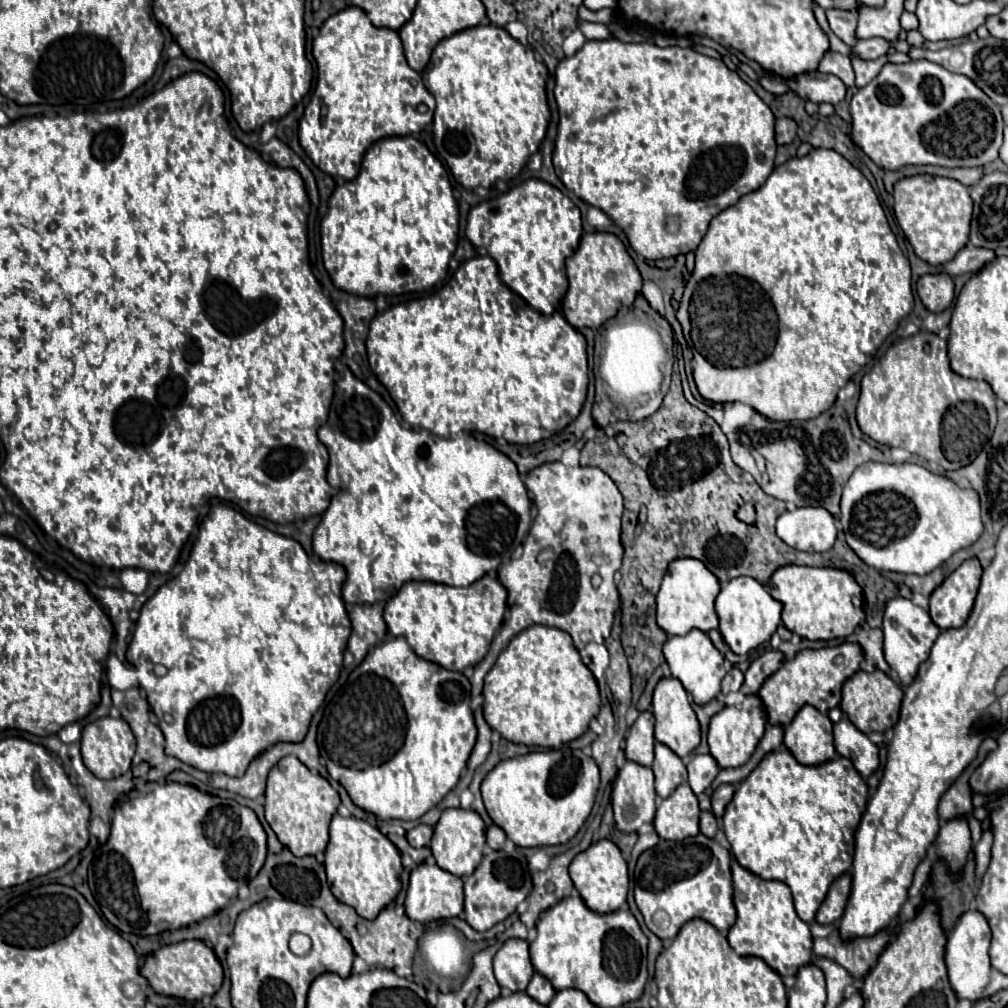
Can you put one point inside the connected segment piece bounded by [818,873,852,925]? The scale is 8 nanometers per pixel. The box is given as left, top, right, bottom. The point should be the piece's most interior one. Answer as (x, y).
(833, 907)

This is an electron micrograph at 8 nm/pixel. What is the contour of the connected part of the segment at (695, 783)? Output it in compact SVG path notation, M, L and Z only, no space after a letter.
M710 753L692 755L692 759L688 761L686 769L688 769L688 785L692 787L692 791L696 795L700 795L706 787L710 787L710 783L720 773L720 767L718 767L716 759Z

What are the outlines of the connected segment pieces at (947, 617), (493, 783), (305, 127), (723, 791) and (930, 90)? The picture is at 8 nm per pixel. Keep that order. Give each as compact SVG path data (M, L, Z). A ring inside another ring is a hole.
M976 557L966 559L946 581L930 595L930 617L940 629L962 627L974 607L980 587L982 565Z
M580 749L538 751L500 761L482 781L484 807L506 837L518 847L568 843L592 811L600 785L598 765Z
M346 7L328 17L312 45L312 55L318 69L316 89L298 135L320 171L352 181L360 171L364 151L374 141L420 133L432 121L434 97L422 85L420 75L408 67L398 33L374 27L362 9ZM418 103L428 105L424 115L416 111Z
M724 783L724 785L720 785L720 787L714 791L714 795L712 795L712 811L714 811L716 817L722 817L722 815L724 815L724 807L726 807L728 801L732 799L734 789L736 789L734 785Z
M910 61L910 63L904 63L904 65L892 65L892 63L886 63L880 71L880 75L870 81L866 87L858 89L858 93L852 97L850 101L850 115L852 115L852 129L850 129L850 137L852 141L882 169L890 169L890 171L898 171L900 167L904 165L942 165L942 167L984 167L988 163L992 163L994 159L998 159L998 149L1002 145L1002 129L1004 129L1004 123L1002 123L1002 115L1000 115L1000 107L996 103L992 103L992 99L980 89L976 87L966 75L958 75L958 73L952 73L948 69L944 69L942 65L938 63L932 63L932 61ZM962 109L968 111L968 115L962 117Z

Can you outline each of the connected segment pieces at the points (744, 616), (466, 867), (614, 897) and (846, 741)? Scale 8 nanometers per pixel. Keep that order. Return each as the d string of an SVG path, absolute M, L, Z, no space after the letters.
M736 577L728 581L716 597L716 613L720 619L718 631L722 633L728 647L738 655L746 655L750 649L756 649L760 643L772 637L772 633L780 625L780 611L782 603L776 601L764 589L764 585L760 585L752 577Z
M444 809L440 821L434 825L434 837L432 837L430 849L436 863L444 871L456 877L464 877L464 875L472 875L472 871L480 865L484 845L486 845L486 827L476 811Z
M602 839L598 843L590 845L584 853L580 853L570 865L570 877L576 885L582 901L586 903L586 907L596 913L602 913L602 915L612 913L612 911L618 911L626 903L628 867L626 867L626 861L624 861L620 849L608 839Z
M842 717L834 725L834 747L842 757L852 759L862 777L870 777L880 765L878 745L874 745L860 729L856 729L848 717Z

